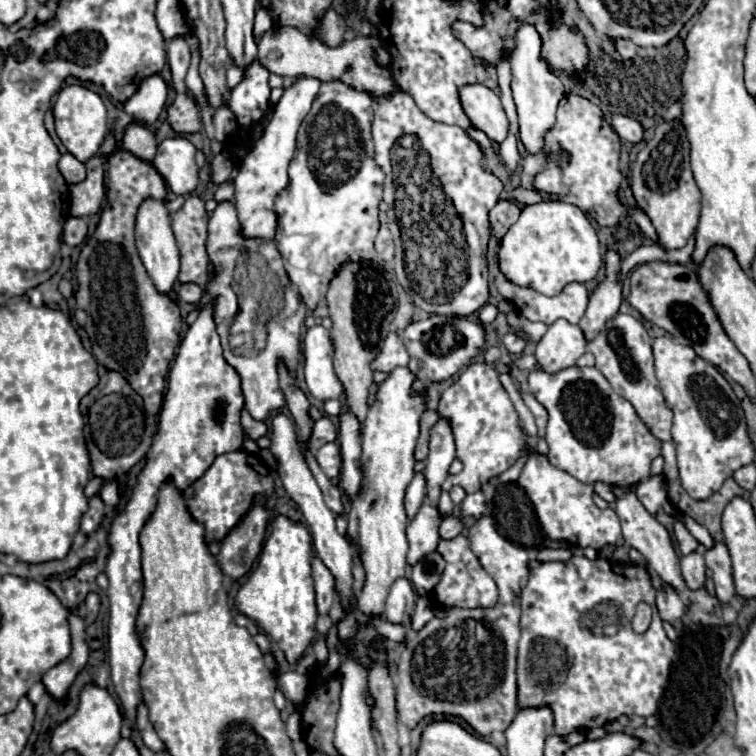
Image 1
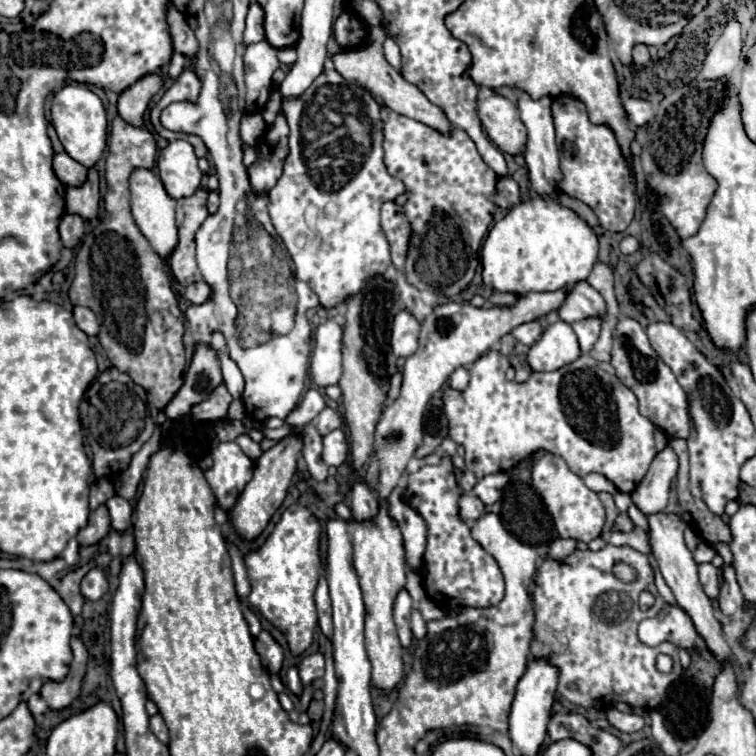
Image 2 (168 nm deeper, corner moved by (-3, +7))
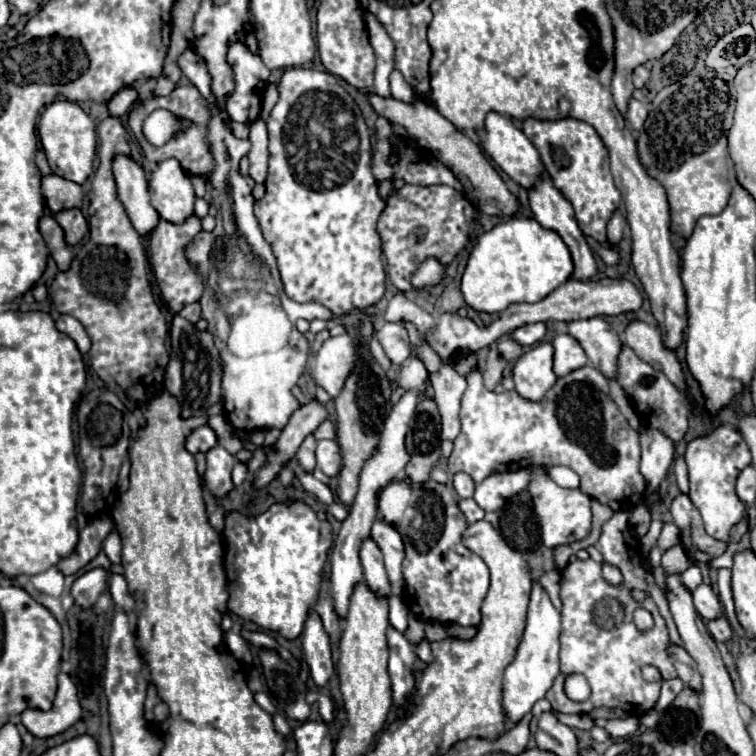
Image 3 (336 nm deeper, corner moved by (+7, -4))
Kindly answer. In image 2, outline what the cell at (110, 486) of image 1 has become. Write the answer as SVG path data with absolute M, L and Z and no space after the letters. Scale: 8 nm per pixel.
M114 495L106 501L106 507L110 509L110 517L112 517L112 527L116 531L132 531L132 523L130 523L130 517L132 517L132 505L122 499L120 495Z

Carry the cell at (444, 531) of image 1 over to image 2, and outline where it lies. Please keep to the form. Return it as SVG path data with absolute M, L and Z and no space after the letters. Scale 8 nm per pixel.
M470 491L460 497L458 505L460 505L460 519L464 523L472 523L484 513L484 503L478 497L474 497L474 493Z

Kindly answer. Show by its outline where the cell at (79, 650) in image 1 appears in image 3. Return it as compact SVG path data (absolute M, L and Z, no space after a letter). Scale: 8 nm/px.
M60 674L58 676L58 692L56 692L52 708L48 712L28 708L22 714L22 724L36 738L48 738L48 736L60 734L60 732L68 730L72 724L76 724L80 718L80 712L82 710L80 710L74 682L70 680L70 676Z

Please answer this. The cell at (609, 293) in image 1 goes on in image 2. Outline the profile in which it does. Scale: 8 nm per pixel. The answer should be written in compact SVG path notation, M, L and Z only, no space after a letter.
M586 317L586 319L580 319L580 321L572 323L572 329L578 337L582 353L588 353L592 349L592 345L596 343L596 339L600 335L600 327L602 327L600 317Z

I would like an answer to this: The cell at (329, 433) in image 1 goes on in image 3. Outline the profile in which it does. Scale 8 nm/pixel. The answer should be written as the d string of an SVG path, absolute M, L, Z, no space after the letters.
M330 420L322 422L322 424L320 424L318 428L316 428L314 436L316 436L316 440L322 440L322 438L328 438L328 440L334 440L334 438L336 438L336 430L334 430L334 424L332 424Z

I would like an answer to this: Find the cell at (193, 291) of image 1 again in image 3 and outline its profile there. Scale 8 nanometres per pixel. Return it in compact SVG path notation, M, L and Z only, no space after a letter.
M194 302L194 304L188 304L188 306L184 306L180 312L178 312L182 318L186 318L186 320L190 320L190 322L198 322L200 320L200 304L198 302Z

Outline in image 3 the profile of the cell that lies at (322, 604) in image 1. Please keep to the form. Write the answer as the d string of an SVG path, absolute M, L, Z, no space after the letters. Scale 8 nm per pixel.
M314 610L310 612L302 632L302 648L304 648L304 660L310 666L310 676L314 684L322 688L334 674L334 664L330 658L328 634Z

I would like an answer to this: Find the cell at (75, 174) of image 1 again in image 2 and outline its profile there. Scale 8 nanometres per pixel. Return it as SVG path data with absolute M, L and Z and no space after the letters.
M58 153L54 155L54 173L64 185L82 185L86 181L88 169L74 161L68 153Z

